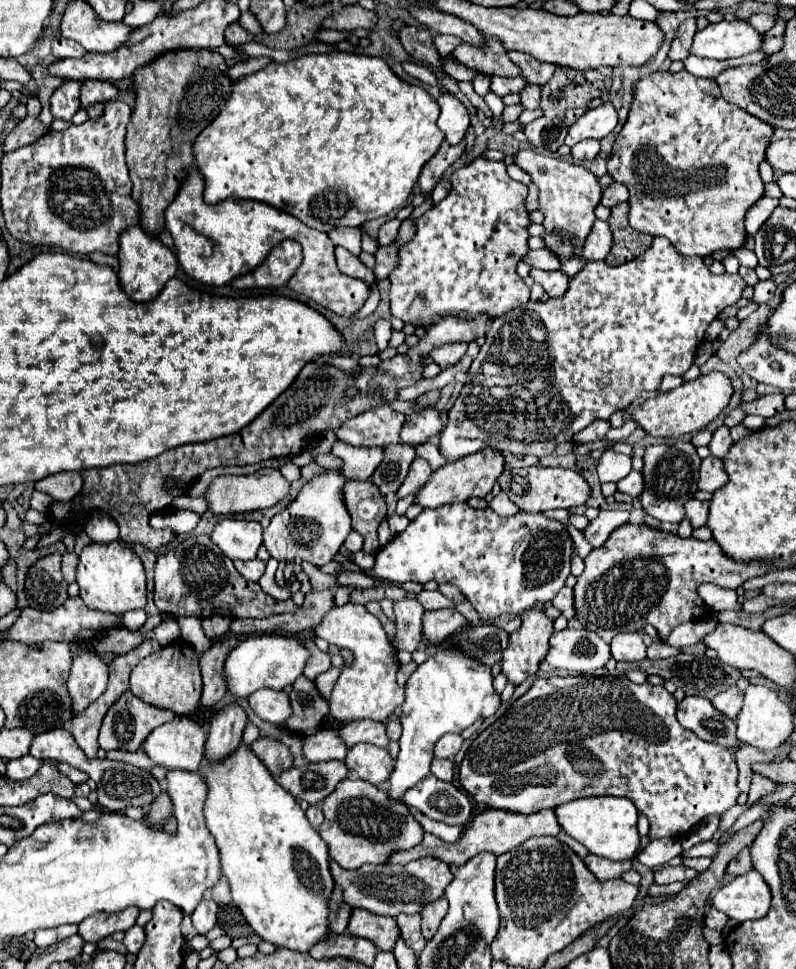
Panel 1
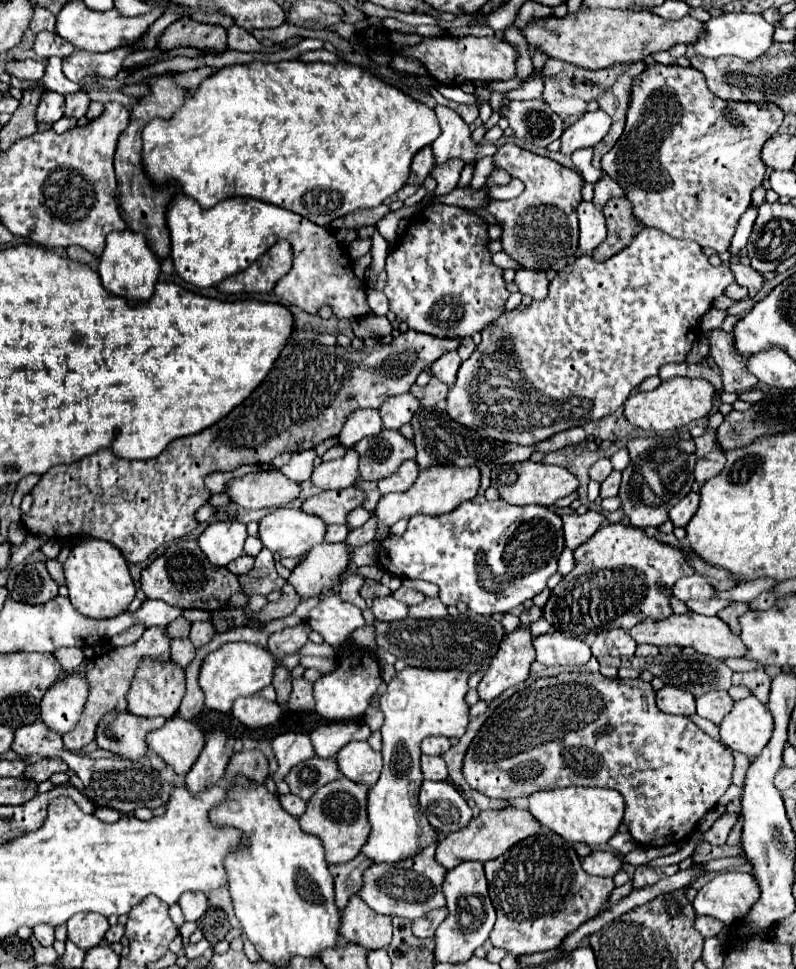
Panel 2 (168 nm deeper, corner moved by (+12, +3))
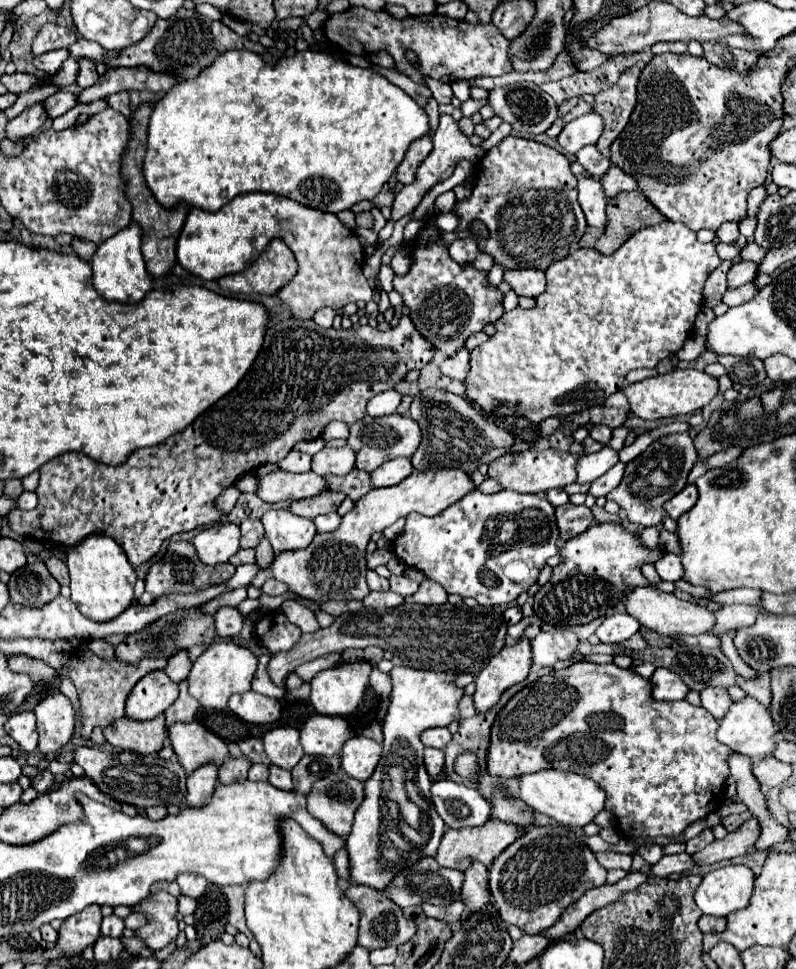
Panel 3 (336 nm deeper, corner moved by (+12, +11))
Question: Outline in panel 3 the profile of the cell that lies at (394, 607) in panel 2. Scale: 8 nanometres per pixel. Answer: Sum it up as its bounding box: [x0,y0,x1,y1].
[363,592,403,608]

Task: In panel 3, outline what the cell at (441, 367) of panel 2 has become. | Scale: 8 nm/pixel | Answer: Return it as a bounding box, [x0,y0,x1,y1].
[439,348,469,380]

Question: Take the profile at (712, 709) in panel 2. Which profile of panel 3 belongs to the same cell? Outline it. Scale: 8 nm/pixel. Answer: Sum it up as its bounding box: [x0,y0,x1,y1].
[699,688,733,720]

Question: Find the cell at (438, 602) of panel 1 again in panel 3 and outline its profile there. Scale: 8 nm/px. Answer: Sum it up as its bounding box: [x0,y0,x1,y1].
[389,576,419,596]

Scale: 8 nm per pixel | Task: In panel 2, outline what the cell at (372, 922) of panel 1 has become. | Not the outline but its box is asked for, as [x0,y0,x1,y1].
[339,896,393,950]

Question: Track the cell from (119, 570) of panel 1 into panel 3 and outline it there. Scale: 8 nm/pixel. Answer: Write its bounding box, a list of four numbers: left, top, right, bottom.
[67,534,137,622]

